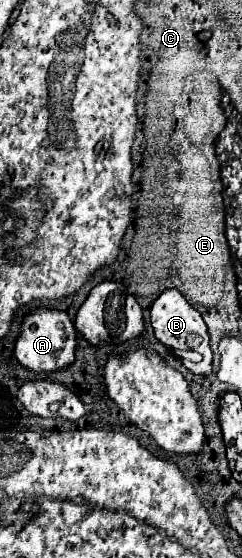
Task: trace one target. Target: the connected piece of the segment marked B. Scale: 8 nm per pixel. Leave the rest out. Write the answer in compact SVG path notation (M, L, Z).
M168 289L168 293L160 295L152 309L150 309L150 323L154 329L154 337L174 355L182 361L182 365L200 377L212 375L212 349L210 349L210 337L206 331L206 323L200 317L200 313L182 297L180 291Z

